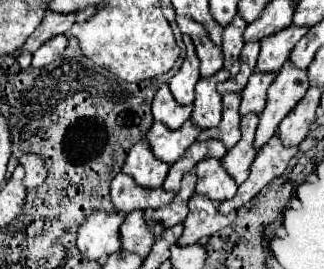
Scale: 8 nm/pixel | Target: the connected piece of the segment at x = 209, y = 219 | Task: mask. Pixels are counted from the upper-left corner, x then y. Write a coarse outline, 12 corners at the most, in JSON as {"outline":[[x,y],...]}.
{"outline":[[190,198],[180,246],[204,244],[236,218],[208,198]]}

